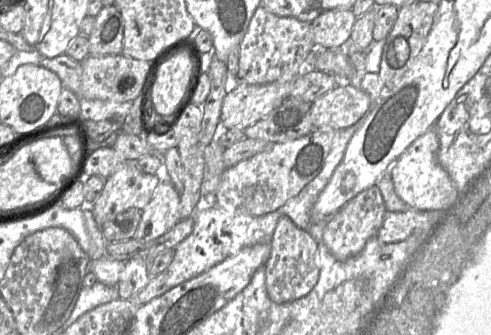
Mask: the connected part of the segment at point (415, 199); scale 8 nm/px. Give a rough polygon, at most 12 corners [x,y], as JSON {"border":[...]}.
{"border":[[437,133],[414,140],[388,170],[411,209],[445,212],[461,197],[438,162]]}

